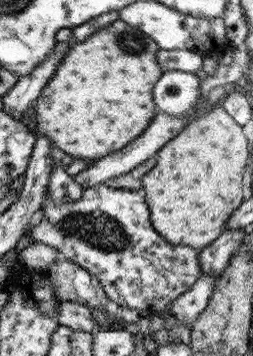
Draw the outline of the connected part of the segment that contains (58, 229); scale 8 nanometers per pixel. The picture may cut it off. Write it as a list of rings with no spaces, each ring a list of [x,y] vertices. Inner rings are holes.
[[[105,183],[94,185],[92,187],[86,187],[82,191],[82,197],[78,201],[70,201],[70,203],[56,203],[50,199],[50,191],[44,193],[44,203],[42,208],[39,210],[35,220],[32,223],[33,229],[29,232],[33,238],[33,242],[42,242],[60,252],[60,254],[74,263],[82,266],[86,271],[90,272],[94,277],[98,278],[101,283],[104,293],[106,293],[108,299],[117,303],[119,307],[126,309],[140,311],[144,316],[150,316],[153,314],[166,313],[168,311],[168,305],[174,301],[179,295],[182,295],[185,291],[188,291],[194,282],[201,276],[200,271],[200,250],[190,248],[189,246],[176,246],[175,244],[168,243],[164,240],[154,229],[150,221],[150,211],[146,207],[146,201],[142,195],[138,195],[136,190],[124,190],[116,187],[108,187]]]

